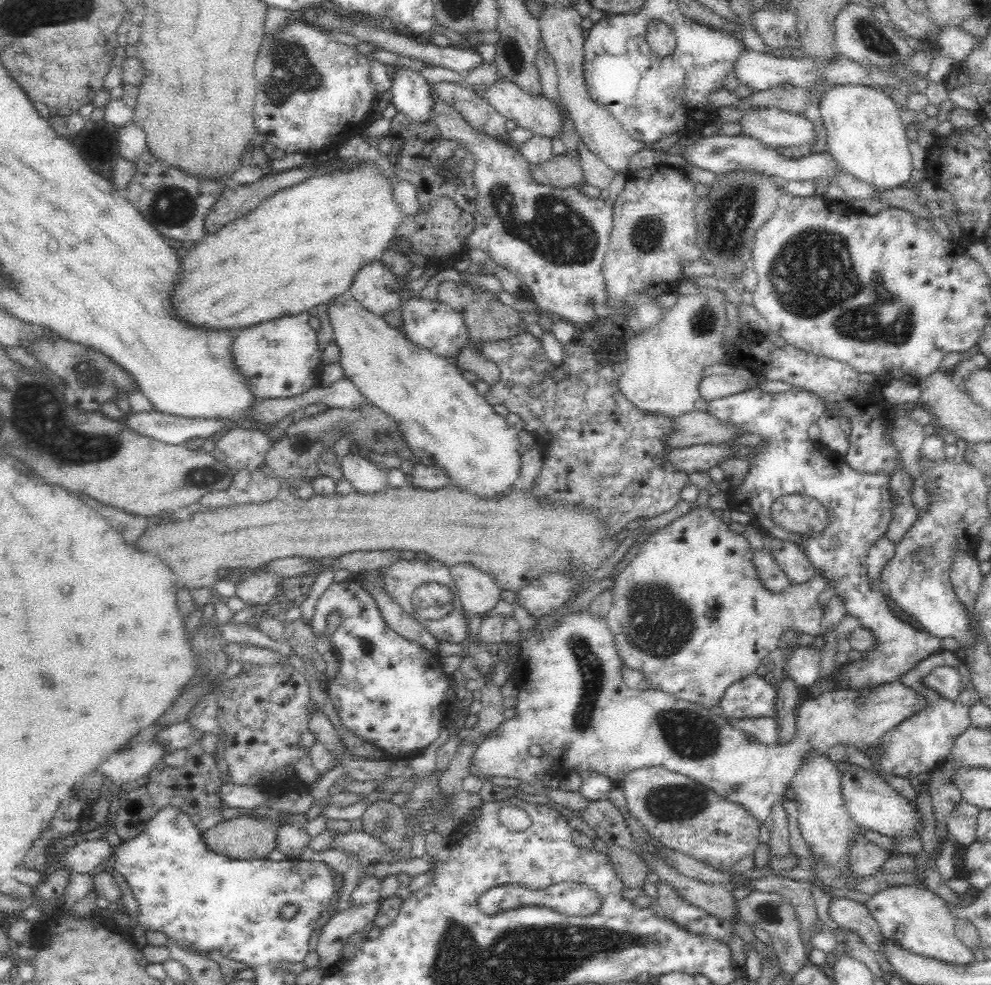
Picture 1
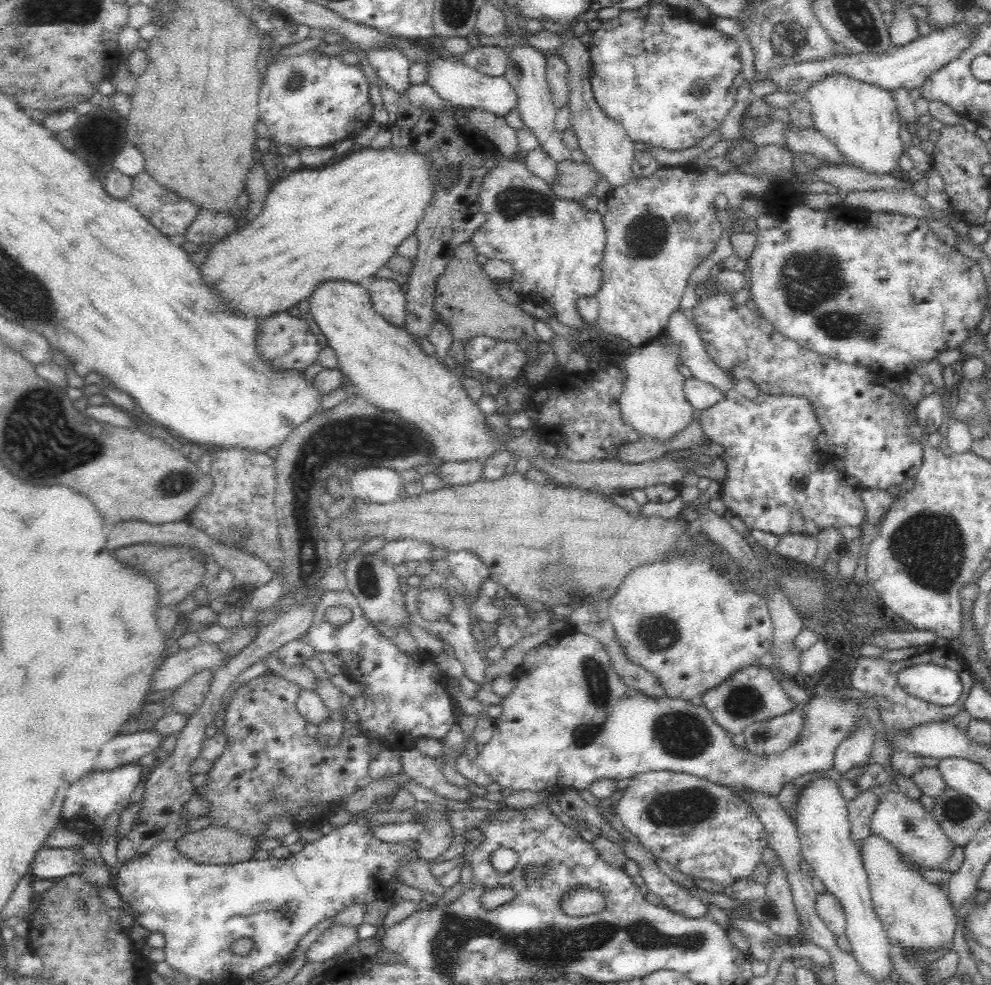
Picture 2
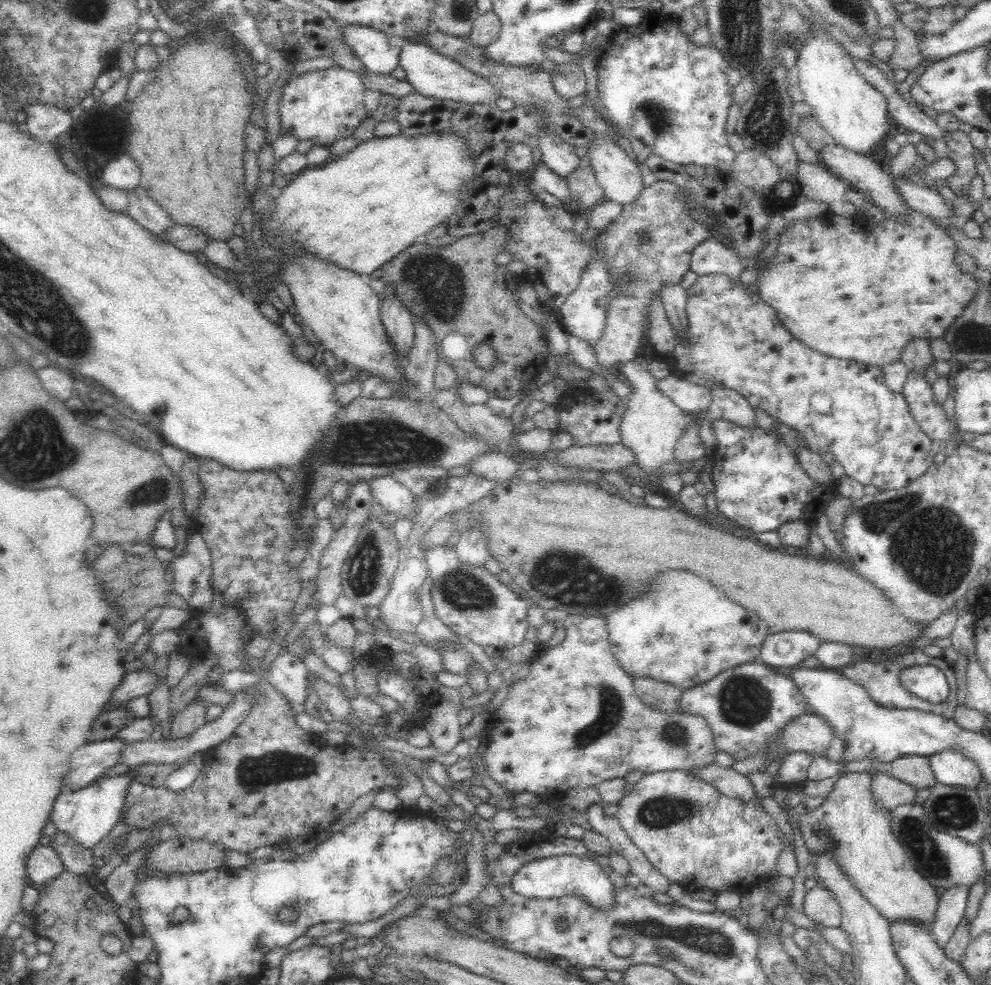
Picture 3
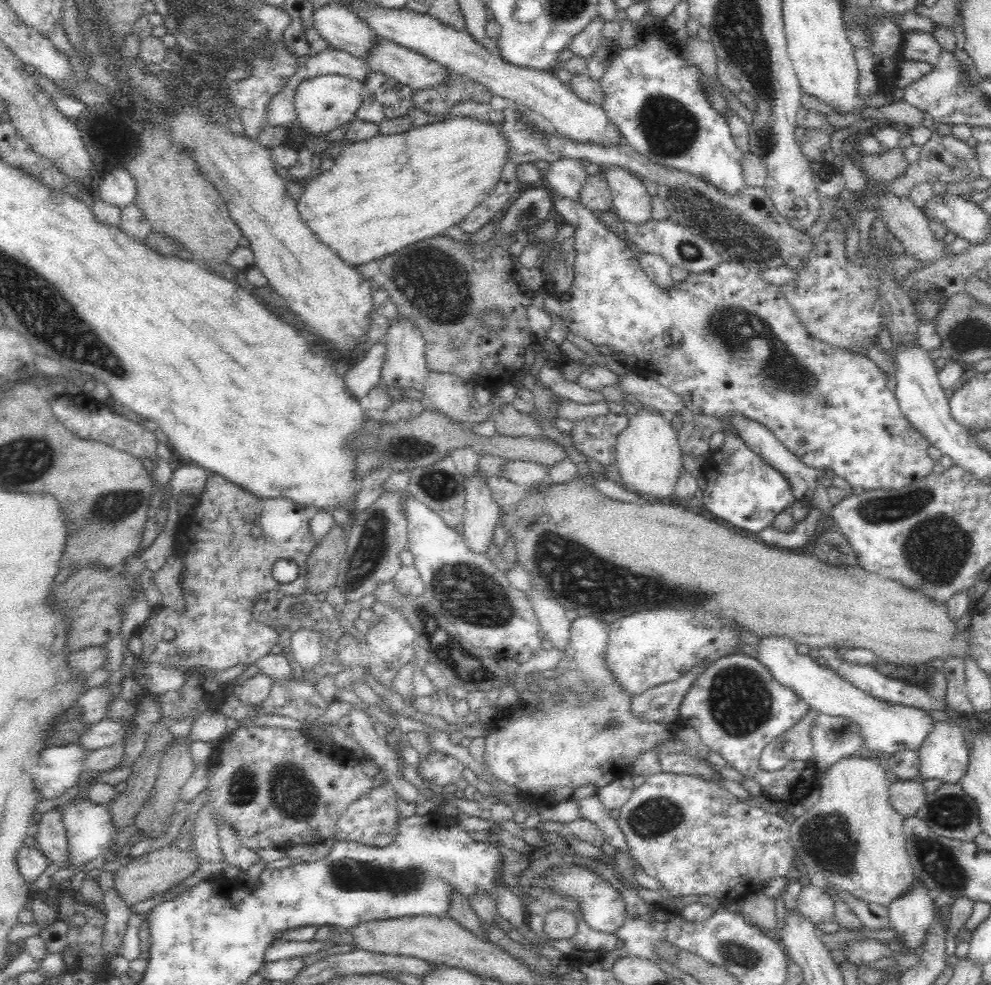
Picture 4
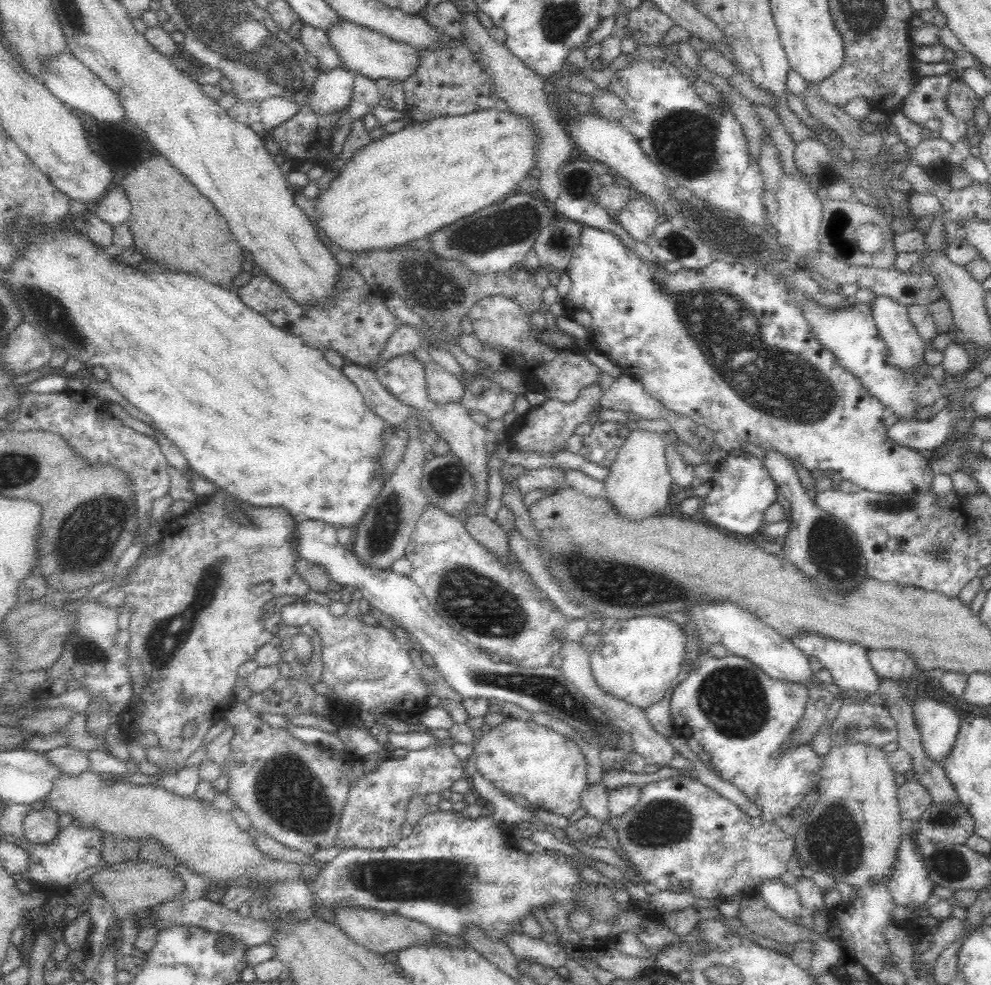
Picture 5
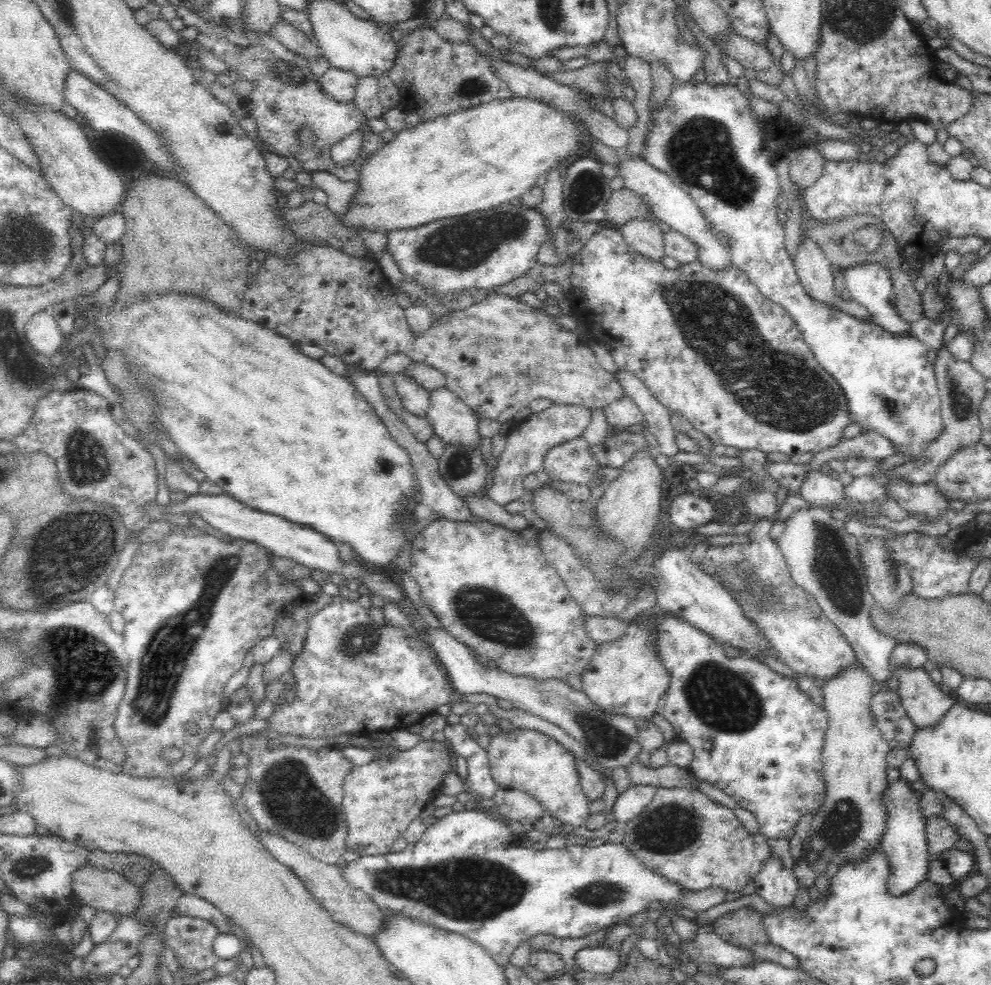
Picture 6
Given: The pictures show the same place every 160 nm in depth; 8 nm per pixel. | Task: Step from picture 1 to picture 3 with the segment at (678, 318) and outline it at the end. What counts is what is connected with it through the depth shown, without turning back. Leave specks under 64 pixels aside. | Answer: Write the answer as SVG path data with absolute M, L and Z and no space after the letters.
M626 361L618 365L615 369L617 375L624 379L629 385L632 385L632 395L628 402L628 409L624 412L624 418L620 424L619 434L621 444L633 453L636 460L634 463L652 477L652 484L662 488L664 492L678 494L684 486L680 471L658 472L662 466L674 462L674 450L680 436L684 434L687 428L687 413L680 411L666 396L663 396L656 387L654 378L648 372L642 369L634 361Z

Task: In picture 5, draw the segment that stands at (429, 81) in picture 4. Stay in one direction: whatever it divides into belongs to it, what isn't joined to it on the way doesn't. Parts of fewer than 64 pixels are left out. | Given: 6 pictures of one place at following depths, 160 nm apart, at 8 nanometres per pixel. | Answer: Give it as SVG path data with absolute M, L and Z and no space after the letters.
M338 18L337 24L326 29L326 35L330 45L338 53L342 66L354 74L361 74L374 80L377 78L394 78L397 81L402 81L416 72L418 53L409 44L396 41L394 38L386 37L384 34L342 18Z

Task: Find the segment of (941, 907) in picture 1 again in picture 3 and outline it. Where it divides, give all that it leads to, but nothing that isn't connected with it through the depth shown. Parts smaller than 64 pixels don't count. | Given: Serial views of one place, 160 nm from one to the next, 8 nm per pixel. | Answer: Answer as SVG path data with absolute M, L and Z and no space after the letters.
M872 770L842 771L840 777L834 780L832 790L824 798L823 803L805 815L795 816L794 822L797 824L806 849L812 855L811 859L818 858L822 854L832 854L833 862L841 872L846 874L853 888L856 888L881 916L888 921L914 919L930 928L935 920L936 906L939 902L935 887L925 882L918 869L914 868L906 857L898 837L892 832L889 810L880 808L879 804L876 804L871 789L874 776L871 772Z

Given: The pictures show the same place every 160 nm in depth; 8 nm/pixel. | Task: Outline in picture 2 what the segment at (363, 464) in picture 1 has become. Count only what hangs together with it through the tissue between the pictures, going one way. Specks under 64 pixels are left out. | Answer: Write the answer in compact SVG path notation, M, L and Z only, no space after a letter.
M389 468L354 470L349 477L351 493L368 504L390 504L401 496L403 486L398 471Z

